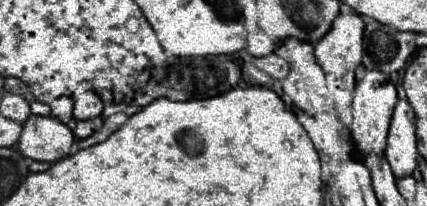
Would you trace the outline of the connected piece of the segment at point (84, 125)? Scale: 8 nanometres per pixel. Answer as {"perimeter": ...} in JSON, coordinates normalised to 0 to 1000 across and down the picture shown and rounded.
{"perimeter":[[[222,568],[222,578],[208,578],[208,587],[185,587],[180,597],[180,626],[176,626],[176,665],[185,684],[213,665],[222,636],[232,636],[241,617],[241,578],[237,568]]]}

